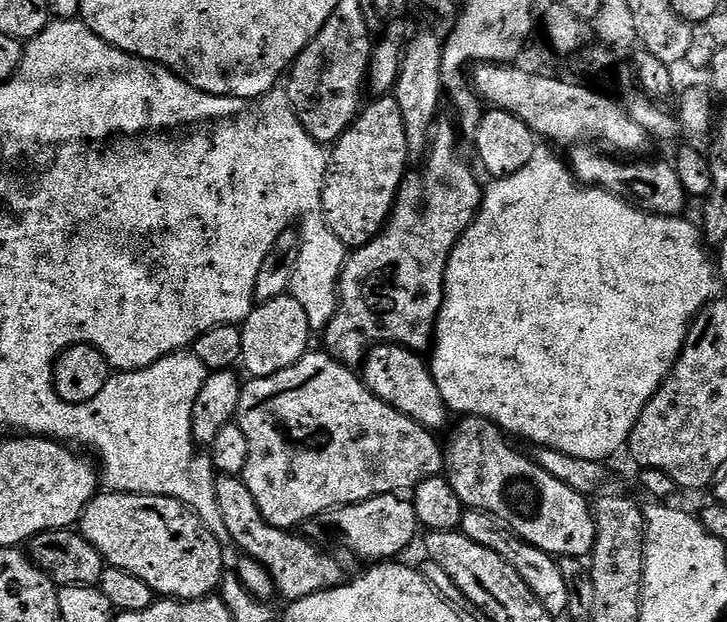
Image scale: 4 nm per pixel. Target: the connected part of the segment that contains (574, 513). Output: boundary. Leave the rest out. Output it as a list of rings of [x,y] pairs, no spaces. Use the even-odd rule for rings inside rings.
[[[466,416],[459,422],[456,429],[451,429],[448,444],[446,440],[442,472],[465,509],[496,517],[528,548],[537,548],[557,558],[587,557],[596,537],[589,497],[570,490],[566,482],[558,482],[539,468],[531,455],[523,456],[512,448],[513,441],[498,425],[477,416]]]

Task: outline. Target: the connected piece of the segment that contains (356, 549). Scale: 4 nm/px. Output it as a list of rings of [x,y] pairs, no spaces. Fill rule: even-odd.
[[[393,494],[375,496],[363,500],[360,504],[347,504],[334,508],[331,512],[323,512],[315,520],[309,520],[303,525],[302,532],[313,544],[335,550],[337,553],[345,552],[356,560],[388,562],[399,557],[396,556],[399,552],[404,552],[411,546],[412,539],[415,538],[416,532],[418,533],[418,525],[411,499]]]

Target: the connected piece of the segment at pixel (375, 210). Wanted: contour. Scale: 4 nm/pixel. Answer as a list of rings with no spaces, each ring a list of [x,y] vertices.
[[[381,95],[367,108],[368,105],[352,121],[347,132],[331,145],[328,173],[320,195],[322,219],[352,250],[369,244],[388,223],[396,192],[410,168],[406,126],[395,95]]]

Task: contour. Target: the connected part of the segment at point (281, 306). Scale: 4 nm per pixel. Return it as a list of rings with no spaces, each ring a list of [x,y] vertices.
[[[290,294],[279,296],[265,304],[256,304],[249,316],[244,319],[240,333],[242,334],[240,355],[242,368],[245,368],[249,372],[247,375],[252,378],[278,374],[278,370],[286,370],[286,366],[294,366],[294,362],[301,360],[305,352],[309,351],[308,339],[313,339],[314,336],[306,310],[302,310],[302,306]]]

